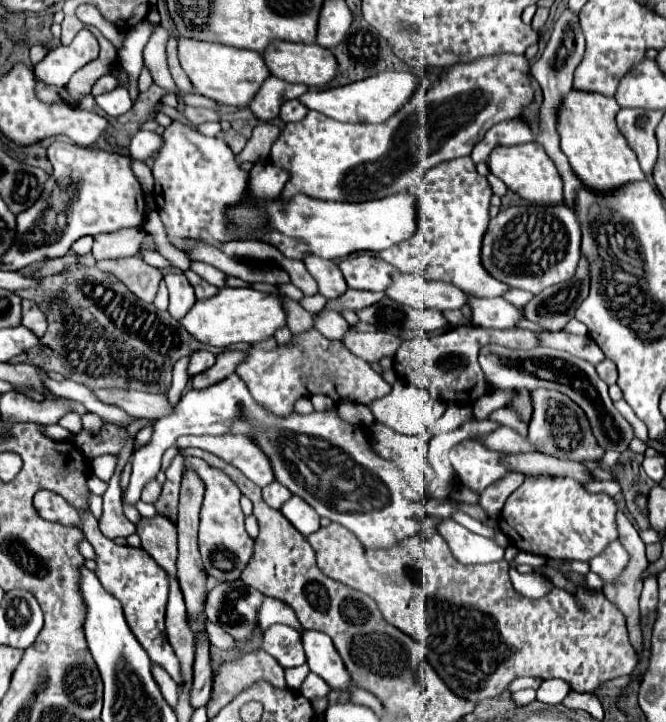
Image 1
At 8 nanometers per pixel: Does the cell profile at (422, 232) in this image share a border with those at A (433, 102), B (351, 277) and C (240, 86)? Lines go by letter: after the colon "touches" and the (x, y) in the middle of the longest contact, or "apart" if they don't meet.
A: touches (434, 166)
B: touches (387, 262)
C: apart

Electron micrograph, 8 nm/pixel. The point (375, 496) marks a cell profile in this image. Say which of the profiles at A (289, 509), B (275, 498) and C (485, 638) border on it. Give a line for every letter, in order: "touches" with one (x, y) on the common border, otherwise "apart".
A: touches (308, 504)
B: touches (285, 487)
C: touches (370, 547)

